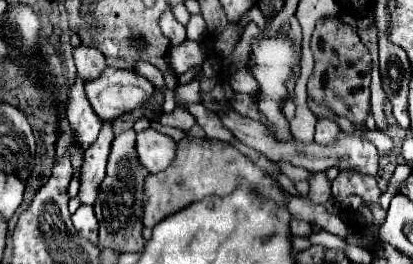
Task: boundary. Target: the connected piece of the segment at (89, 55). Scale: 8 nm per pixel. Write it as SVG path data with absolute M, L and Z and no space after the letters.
M80 45L80 47L74 47L74 63L76 63L78 75L84 81L90 81L90 79L98 77L98 73L104 69L106 59L96 47Z

